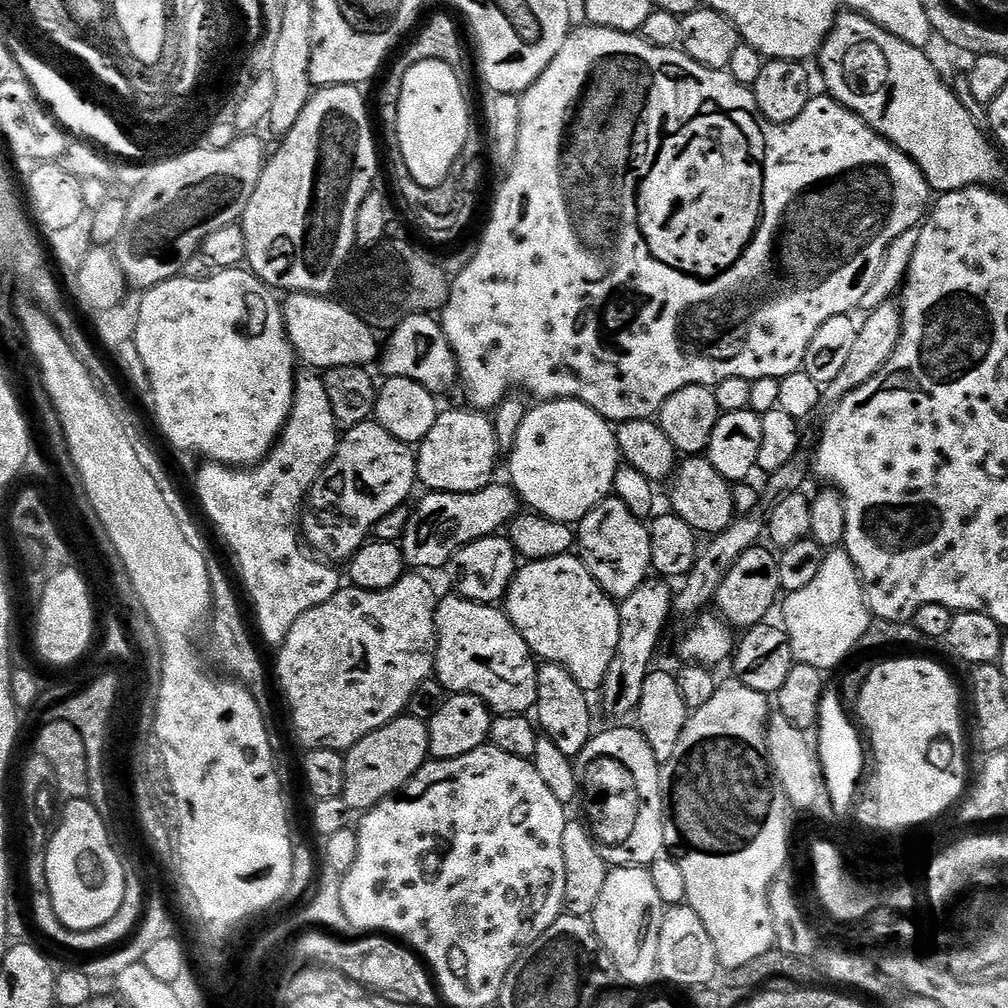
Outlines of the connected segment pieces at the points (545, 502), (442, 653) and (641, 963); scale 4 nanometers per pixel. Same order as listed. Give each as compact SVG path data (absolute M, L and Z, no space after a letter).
M546 400L529 407L526 418L522 418L522 426L518 426L518 438L514 442L514 446L507 460L508 472L512 475L512 480L510 479L511 487L515 488L516 495L523 500L523 503L531 511L539 514L539 516L545 516L551 520L557 520L563 524L573 526L579 525L580 520L586 518L586 514L590 514L590 510L594 510L594 506L598 506L602 501L607 500L609 496L613 495L614 474L619 470L622 463L620 447L616 441L613 425L609 421L603 420L590 406L586 406L577 400Z
M449 594L436 606L436 662L434 676L442 682L449 693L468 692L483 700L496 716L523 716L536 707L538 698L537 657L533 656L530 646L518 634L510 622L507 611L491 604L479 604L467 600L465 596Z
M616 866L609 871L606 886L602 886L602 894L598 898L598 906L594 906L590 923L596 937L605 952L612 959L615 975L625 980L625 985L648 984L658 976L658 934L662 934L662 922L666 906L662 898L658 898L658 889L654 887L654 878L650 878L648 868L644 866Z

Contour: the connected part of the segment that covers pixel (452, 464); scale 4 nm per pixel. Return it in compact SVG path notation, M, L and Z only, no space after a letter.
M467 406L452 408L449 412L441 411L437 415L430 434L421 440L416 453L416 479L425 484L428 492L449 492L450 494L470 494L482 490L487 484L493 483L496 472L496 459L502 456L496 437L496 426L491 415Z

